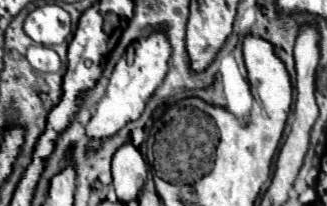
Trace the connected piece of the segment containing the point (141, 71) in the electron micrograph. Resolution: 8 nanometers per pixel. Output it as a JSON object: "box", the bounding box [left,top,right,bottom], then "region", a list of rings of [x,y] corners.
{"box":[85,32,171,152],"region":[[[151,32],[147,38],[141,38],[127,48],[127,52],[121,56],[109,78],[107,92],[97,104],[97,112],[93,114],[93,118],[85,128],[89,138],[89,148],[93,152],[99,150],[101,144],[109,140],[115,132],[119,132],[127,122],[133,122],[143,114],[147,100],[153,96],[153,92],[167,74],[169,54],[171,54],[171,46],[163,32]]]}

